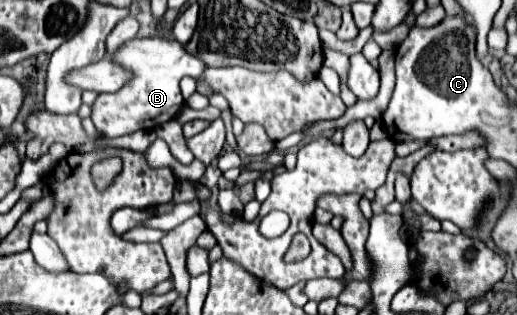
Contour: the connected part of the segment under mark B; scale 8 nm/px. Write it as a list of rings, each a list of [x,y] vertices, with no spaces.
[[[133,38],[121,44],[113,54],[111,60],[125,70],[131,72],[131,80],[113,94],[99,94],[95,104],[91,106],[91,120],[95,128],[107,136],[125,136],[137,130],[153,130],[169,120],[173,120],[184,105],[184,99],[179,90],[179,82],[183,76],[199,76],[205,70],[205,64],[191,54],[185,54],[183,46],[177,40],[167,38]]]

